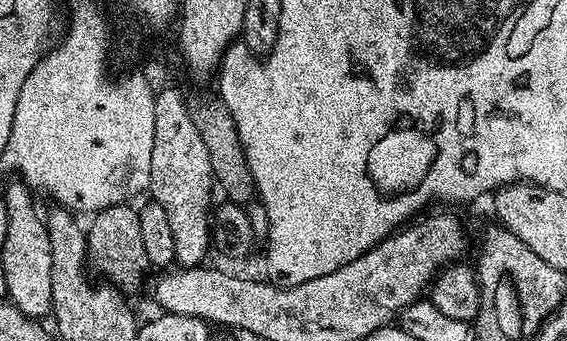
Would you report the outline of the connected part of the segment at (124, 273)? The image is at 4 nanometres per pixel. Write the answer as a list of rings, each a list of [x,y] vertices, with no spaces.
[[[130,204],[109,206],[97,211],[89,222],[85,227],[86,257],[89,269],[95,275],[98,273],[99,279],[105,280],[109,285],[123,292],[131,292],[130,290],[136,289],[141,284],[146,270],[151,269],[148,256],[144,252],[138,210],[130,207]]]

